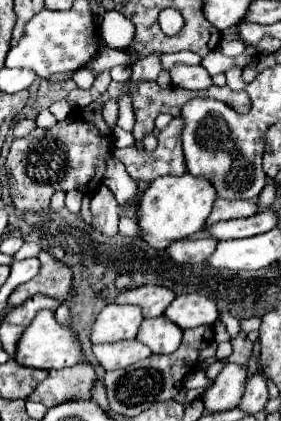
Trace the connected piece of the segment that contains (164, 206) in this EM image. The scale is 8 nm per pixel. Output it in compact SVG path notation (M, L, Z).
M184 173L180 177L158 177L142 195L138 209L138 235L144 243L156 249L166 249L170 243L190 237L204 229L204 223L216 201L216 189L204 177Z

